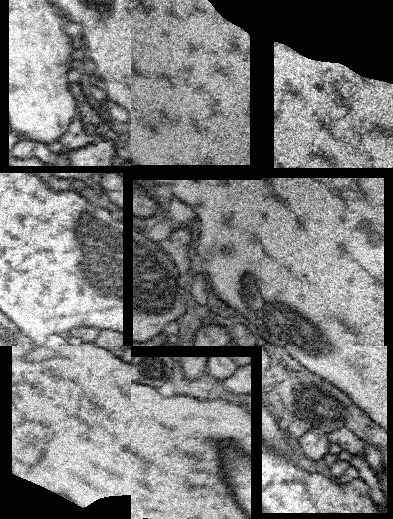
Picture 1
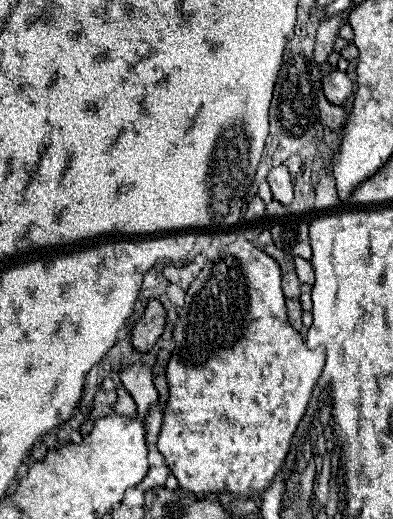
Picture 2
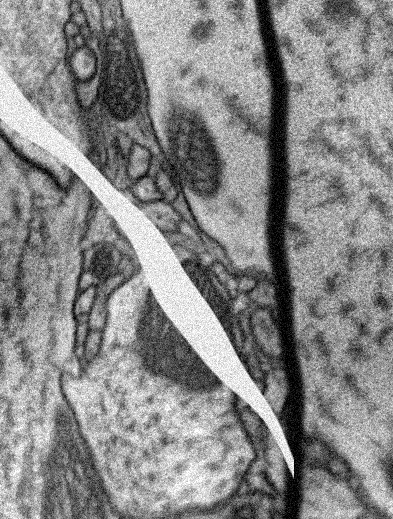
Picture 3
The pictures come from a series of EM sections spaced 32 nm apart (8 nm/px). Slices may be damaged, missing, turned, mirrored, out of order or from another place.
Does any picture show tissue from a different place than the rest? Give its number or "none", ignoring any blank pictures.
none

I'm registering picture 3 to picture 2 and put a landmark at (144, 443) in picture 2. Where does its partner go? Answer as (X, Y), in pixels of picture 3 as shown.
(270, 452)

